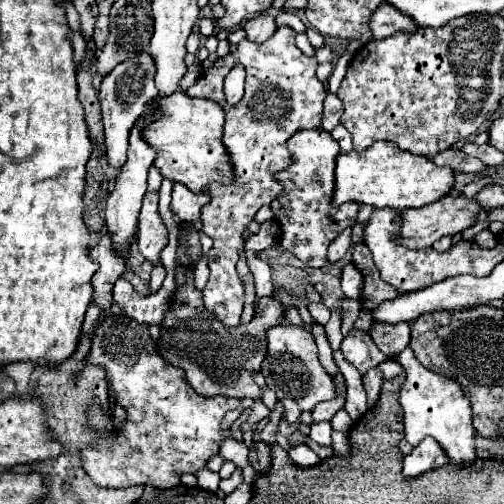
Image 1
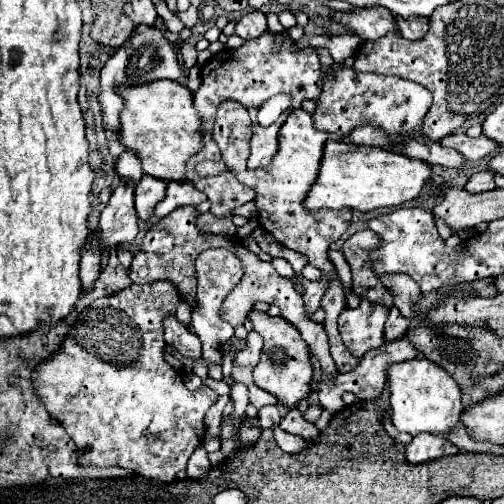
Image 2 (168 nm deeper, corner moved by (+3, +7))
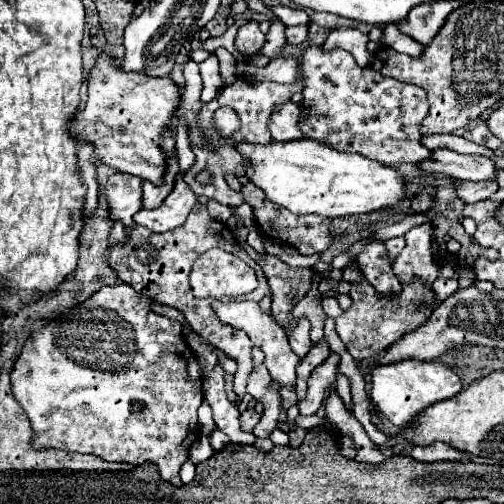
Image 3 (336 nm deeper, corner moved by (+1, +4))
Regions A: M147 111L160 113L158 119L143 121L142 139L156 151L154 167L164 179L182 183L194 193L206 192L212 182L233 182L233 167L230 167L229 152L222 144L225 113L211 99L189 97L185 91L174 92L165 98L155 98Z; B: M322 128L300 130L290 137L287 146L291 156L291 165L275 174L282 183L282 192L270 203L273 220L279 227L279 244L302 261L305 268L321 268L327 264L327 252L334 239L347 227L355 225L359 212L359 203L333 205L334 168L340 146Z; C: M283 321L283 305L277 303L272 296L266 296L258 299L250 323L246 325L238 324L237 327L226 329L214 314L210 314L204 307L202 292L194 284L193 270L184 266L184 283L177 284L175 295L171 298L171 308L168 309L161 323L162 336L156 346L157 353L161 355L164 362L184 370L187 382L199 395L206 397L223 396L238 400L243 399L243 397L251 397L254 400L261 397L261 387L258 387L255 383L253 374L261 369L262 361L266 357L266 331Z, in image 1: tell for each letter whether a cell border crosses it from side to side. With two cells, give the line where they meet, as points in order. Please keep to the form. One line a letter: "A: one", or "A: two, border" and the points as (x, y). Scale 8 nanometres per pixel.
A: one
B: one
C: one

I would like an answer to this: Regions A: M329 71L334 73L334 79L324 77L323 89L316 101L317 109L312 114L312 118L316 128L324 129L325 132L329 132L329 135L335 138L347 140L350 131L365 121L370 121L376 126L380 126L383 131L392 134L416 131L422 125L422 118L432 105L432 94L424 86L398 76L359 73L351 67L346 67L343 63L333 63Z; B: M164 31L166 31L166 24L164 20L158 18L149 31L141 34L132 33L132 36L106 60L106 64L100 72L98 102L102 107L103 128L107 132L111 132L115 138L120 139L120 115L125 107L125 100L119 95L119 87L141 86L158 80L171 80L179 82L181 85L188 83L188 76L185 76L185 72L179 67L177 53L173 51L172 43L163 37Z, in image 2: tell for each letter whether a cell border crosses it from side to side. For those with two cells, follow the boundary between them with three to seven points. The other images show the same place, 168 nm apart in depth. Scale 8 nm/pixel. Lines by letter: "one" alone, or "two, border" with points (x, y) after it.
A: one
B: one

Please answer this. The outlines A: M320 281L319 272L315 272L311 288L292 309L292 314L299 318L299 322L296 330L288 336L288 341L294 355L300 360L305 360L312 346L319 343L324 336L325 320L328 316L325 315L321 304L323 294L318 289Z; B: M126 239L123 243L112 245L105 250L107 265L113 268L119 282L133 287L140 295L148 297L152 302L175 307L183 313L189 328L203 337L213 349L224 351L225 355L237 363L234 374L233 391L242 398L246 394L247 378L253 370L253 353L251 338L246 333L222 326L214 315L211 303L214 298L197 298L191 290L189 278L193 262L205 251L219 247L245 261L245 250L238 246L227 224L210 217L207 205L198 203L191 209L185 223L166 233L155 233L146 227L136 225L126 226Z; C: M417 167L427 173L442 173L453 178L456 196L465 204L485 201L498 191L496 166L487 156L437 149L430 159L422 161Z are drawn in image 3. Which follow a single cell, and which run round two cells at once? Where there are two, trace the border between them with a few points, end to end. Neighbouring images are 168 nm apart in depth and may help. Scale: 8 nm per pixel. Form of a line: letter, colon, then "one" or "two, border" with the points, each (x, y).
A: two, border (299, 318), (303, 317), (308, 321), (309, 337), (313, 344)
B: one
C: two, border (495, 179), (487, 178), (476, 181), (454, 180)

